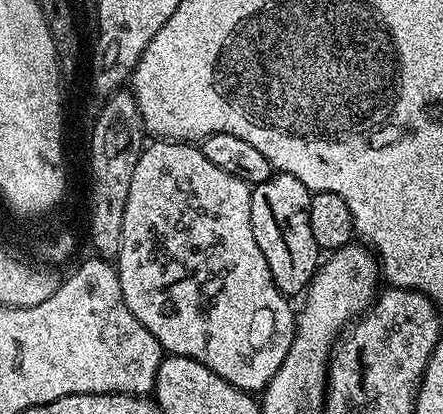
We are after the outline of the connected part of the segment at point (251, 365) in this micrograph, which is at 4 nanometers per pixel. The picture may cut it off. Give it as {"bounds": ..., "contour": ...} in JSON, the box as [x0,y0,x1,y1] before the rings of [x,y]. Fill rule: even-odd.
{"bounds":[116,139,295,395],"contour":[[[158,139],[155,145],[147,144],[136,163],[136,171],[132,171],[132,183],[128,187],[128,204],[124,207],[124,231],[120,251],[116,258],[116,268],[120,279],[120,291],[124,295],[124,303],[128,303],[128,311],[152,331],[155,339],[161,343],[167,354],[176,357],[196,359],[196,363],[204,363],[208,371],[220,375],[232,387],[243,389],[254,395],[265,390],[266,384],[280,371],[280,363],[284,363],[284,355],[288,355],[288,347],[292,347],[294,338],[295,310],[290,310],[287,294],[281,293],[272,279],[272,271],[268,271],[268,263],[260,247],[256,244],[256,235],[252,235],[252,211],[250,210],[251,186],[245,185],[236,175],[228,175],[228,171],[220,171],[220,167],[208,163],[204,159],[201,148],[190,143],[179,143],[173,139]]]}

